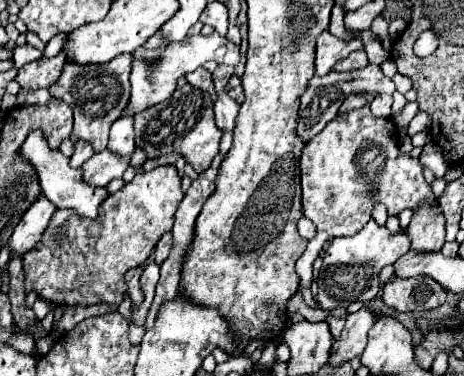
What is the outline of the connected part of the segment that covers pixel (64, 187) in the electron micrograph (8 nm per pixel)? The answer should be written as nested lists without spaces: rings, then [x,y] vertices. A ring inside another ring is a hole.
[[[39,130],[31,132],[25,140],[25,144],[21,146],[19,156],[27,162],[31,162],[39,174],[39,182],[41,182],[41,190],[43,194],[57,206],[57,208],[71,208],[81,216],[87,218],[97,218],[99,216],[99,206],[103,202],[103,198],[109,196],[107,188],[99,188],[99,186],[91,186],[83,180],[83,170],[75,170],[69,166],[69,158],[63,156],[59,150],[51,150],[49,144],[45,142],[43,134]]]

